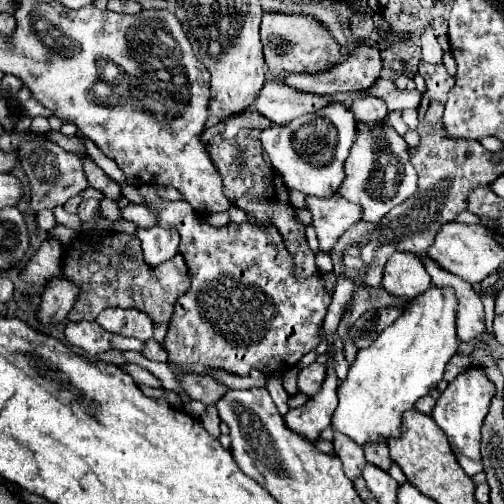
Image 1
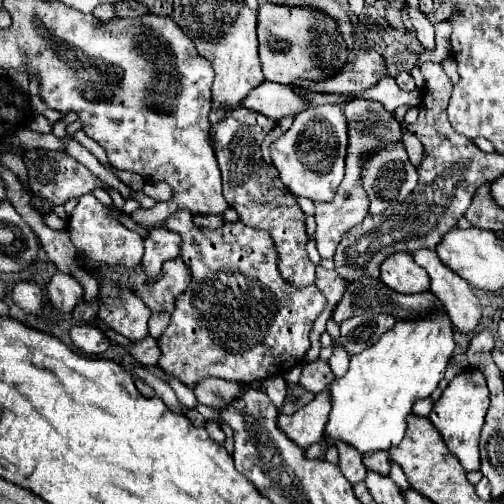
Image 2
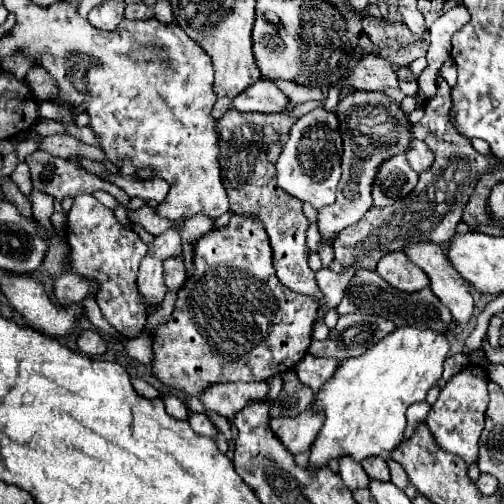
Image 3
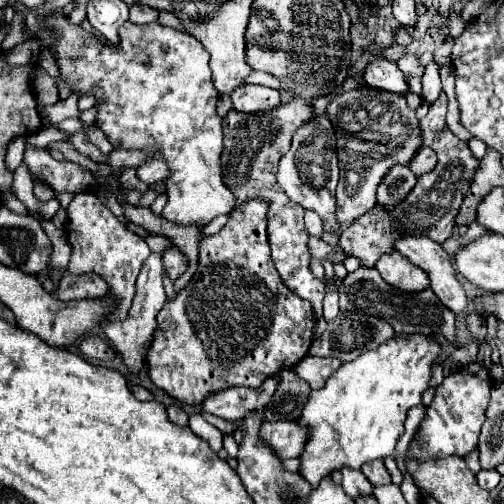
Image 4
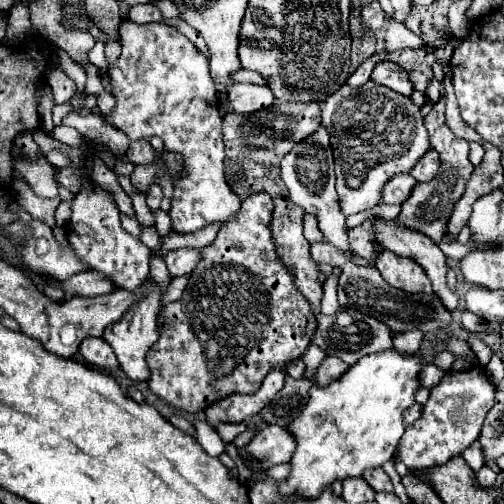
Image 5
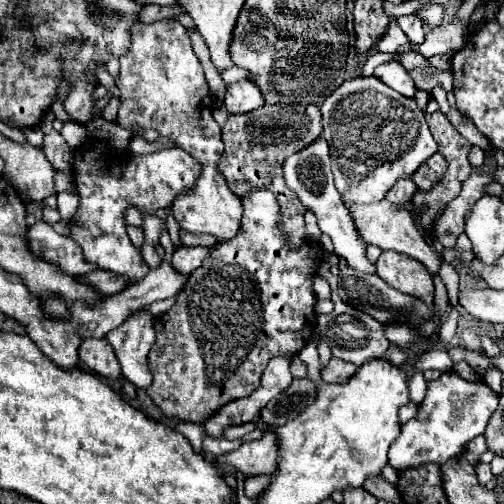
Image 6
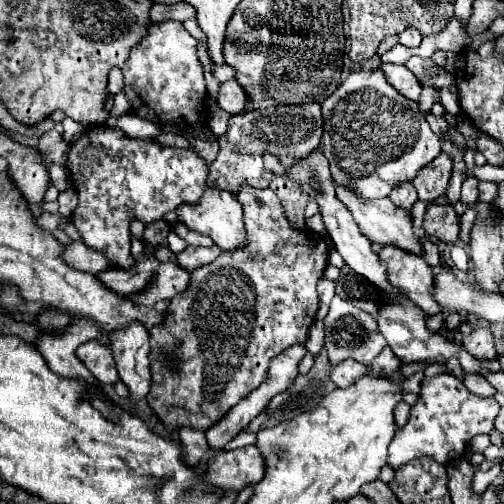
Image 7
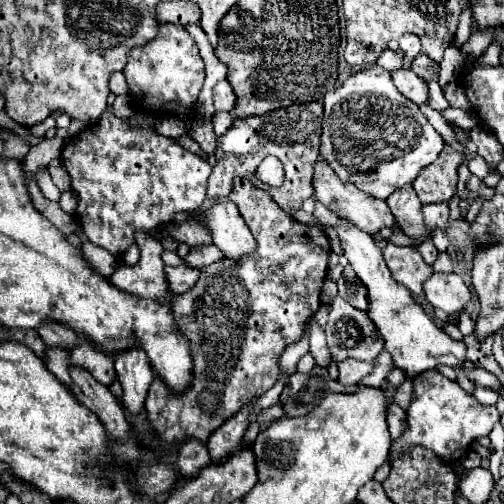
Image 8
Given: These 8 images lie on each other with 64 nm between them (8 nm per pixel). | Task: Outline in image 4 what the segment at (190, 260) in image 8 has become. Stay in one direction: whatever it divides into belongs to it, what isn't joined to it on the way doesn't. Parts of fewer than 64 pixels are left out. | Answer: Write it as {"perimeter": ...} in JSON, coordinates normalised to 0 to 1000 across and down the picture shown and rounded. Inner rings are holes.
{"perimeter":[[[345,488],[329,500],[329,548],[345,560],[353,548],[361,548],[369,540],[369,512],[361,508],[361,500]]]}

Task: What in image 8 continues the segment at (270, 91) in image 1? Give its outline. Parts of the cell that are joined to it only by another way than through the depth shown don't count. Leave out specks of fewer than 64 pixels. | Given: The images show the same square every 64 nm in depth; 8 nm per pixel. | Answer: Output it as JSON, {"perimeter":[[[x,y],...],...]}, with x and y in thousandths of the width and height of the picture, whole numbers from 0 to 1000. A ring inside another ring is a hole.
{"perimeter":[[[440,159],[425,171],[425,214],[448,222],[468,214],[468,187],[460,183],[460,167],[452,167],[452,159]]]}

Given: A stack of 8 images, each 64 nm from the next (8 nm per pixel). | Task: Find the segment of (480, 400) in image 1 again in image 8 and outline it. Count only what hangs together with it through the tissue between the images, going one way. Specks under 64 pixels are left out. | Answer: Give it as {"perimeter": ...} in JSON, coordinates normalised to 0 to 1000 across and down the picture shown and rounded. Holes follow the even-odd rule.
{"perimeter":[[[845,734],[829,742],[821,754],[821,790],[810,810],[810,845],[798,857],[798,865],[778,877],[774,901],[794,905],[794,897],[806,897],[817,885],[841,885],[857,893],[865,905],[873,905],[873,913],[905,917],[929,897],[933,881],[944,869],[972,861],[988,829],[992,821],[984,806],[952,802],[940,786],[921,778],[905,758],[889,754],[865,734]]]}

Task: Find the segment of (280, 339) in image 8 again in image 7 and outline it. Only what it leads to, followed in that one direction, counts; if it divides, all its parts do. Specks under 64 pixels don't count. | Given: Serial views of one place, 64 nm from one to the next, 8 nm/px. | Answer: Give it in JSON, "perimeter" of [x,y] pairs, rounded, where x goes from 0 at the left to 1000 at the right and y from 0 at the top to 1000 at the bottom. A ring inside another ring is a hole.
{"perimeter":[[[484,369],[468,393],[484,413],[488,484],[460,500],[437,500],[421,524],[385,536],[377,544],[377,567],[337,595],[317,655],[302,659],[302,770],[290,790],[337,853],[361,845],[409,853],[429,841],[460,806],[516,766],[528,750],[536,710],[579,683],[607,679],[611,655],[627,631],[627,556],[643,544],[651,524],[651,492],[639,468],[619,456],[579,456],[540,377]]]}

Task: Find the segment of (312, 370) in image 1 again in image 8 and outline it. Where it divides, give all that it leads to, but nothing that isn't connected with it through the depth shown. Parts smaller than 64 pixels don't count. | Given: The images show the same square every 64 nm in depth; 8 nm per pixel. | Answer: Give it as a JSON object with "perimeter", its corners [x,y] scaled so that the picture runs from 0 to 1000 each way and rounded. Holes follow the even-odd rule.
{"perimeter":[[[683,714],[671,722],[671,758],[683,766],[694,762],[710,762],[734,734],[738,734],[742,718],[710,718],[710,714]]]}

